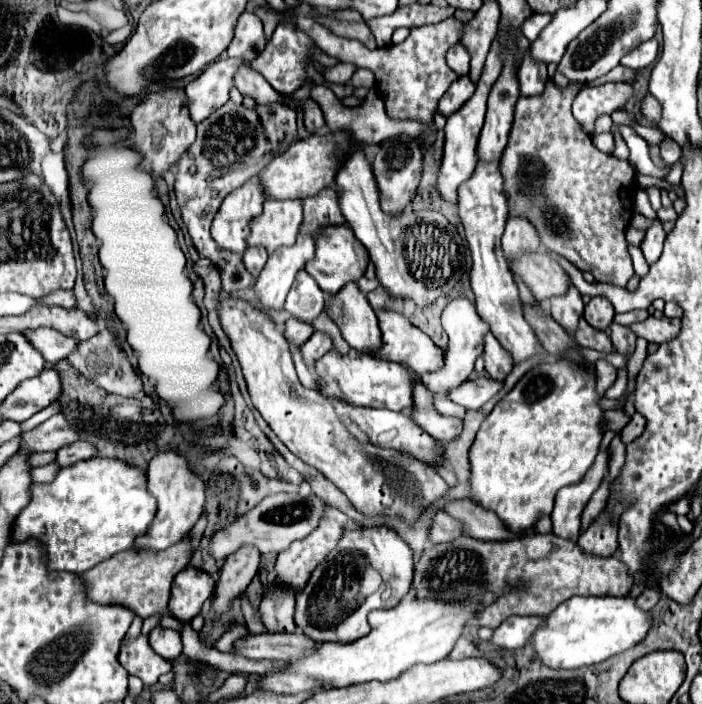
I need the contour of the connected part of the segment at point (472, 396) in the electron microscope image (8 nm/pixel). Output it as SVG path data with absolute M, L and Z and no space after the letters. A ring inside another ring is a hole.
M479 376L475 380L467 380L463 382L459 388L453 388L451 392L447 392L447 398L453 400L455 404L461 404L466 410L479 410L491 396L495 396L501 390L501 382L487 378L487 376Z

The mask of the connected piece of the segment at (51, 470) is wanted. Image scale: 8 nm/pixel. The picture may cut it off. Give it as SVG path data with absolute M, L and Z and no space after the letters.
M51 462L51 464L47 464L47 466L41 466L41 468L33 468L33 472L31 472L33 482L37 482L37 484L51 482L53 476L55 476L55 472L59 472L59 468L61 468L61 466L55 464L55 462Z

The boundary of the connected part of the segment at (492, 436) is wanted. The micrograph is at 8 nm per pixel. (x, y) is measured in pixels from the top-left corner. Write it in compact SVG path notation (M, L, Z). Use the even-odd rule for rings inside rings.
M555 360L555 362L545 362L545 364L537 364L533 366L515 386L513 390L501 400L497 402L497 406L491 410L491 414L483 420L477 438L469 450L469 460L471 460L471 494L473 494L473 502L481 504L489 510L493 510L501 522L511 530L511 532L529 532L533 530L539 514L551 514L553 510L553 502L555 502L555 494L563 488L563 486L571 486L577 484L579 480L583 480L585 472L591 468L591 464L595 462L595 456L599 452L601 446L601 438L603 438L603 410L599 408L599 400L603 396L597 394L597 378L595 378L595 368L591 366L591 372L583 372L583 368L575 368L575 364L571 364L571 360Z

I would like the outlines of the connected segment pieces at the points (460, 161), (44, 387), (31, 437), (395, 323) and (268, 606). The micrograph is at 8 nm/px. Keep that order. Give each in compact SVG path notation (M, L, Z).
M493 42L491 52L487 56L485 68L481 72L481 78L477 80L477 90L471 96L471 100L459 110L455 112L455 116L447 118L447 126L445 126L445 154L443 154L443 164L441 164L441 172L439 172L439 180L437 180L437 192L441 194L441 198L457 204L457 188L473 174L475 166L477 166L477 140L479 140L479 132L483 128L483 120L485 120L485 104L487 104L487 96L489 90L493 86L493 82L497 80L499 72L501 72L501 48L499 42Z
M45 368L37 378L23 380L23 384L15 388L9 400L13 400L15 408L19 408L19 422L23 422L35 412L55 402L61 396L61 392L63 390L59 372L55 372L55 368Z
M57 414L47 422L39 424L37 428L33 428L31 432L25 432L21 446L33 452L47 452L47 450L59 450L77 440L79 432L75 432L75 428L67 422L65 414Z
M379 310L377 318L379 318L381 334L383 334L383 346L377 352L379 358L399 362L399 364L411 368L417 376L421 376L423 372L435 372L435 368L443 366L443 350L439 346L435 346L433 340L425 332L415 328L403 314L391 312L391 310Z
M275 586L275 590L269 590L263 596L261 602L261 620L267 628L267 632L295 632L293 612L295 612L295 596L293 592L287 592L285 586Z

